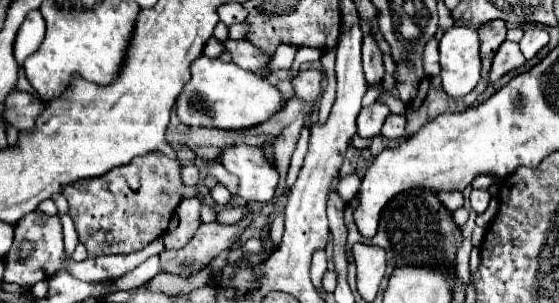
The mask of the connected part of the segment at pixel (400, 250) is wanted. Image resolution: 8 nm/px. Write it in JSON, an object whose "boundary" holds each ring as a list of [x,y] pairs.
{"boundary":[[[412,188],[402,196],[394,196],[394,200],[386,204],[386,210],[382,210],[378,232],[370,240],[370,244],[386,250],[388,274],[382,286],[386,286],[390,272],[398,266],[428,266],[444,270],[454,268],[456,252],[462,246],[462,240],[462,232],[454,224],[452,212],[440,202],[436,192],[428,192],[426,188]]]}

